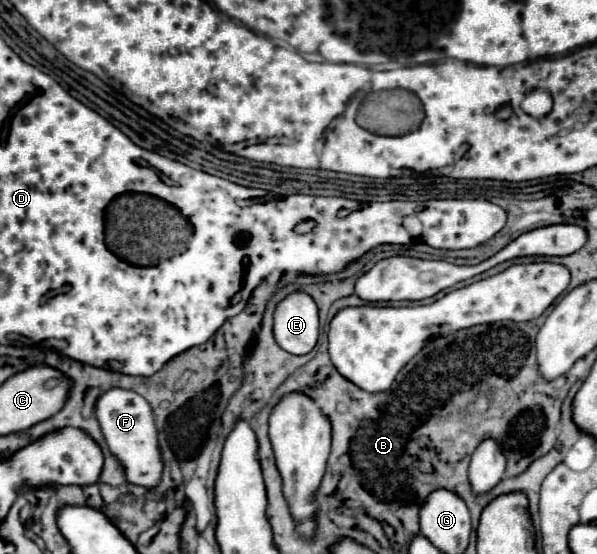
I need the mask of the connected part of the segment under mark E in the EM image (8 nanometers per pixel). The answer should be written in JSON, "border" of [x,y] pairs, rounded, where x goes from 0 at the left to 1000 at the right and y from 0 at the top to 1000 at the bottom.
{"border":[[[509,525],[479,532],[459,561],[459,612],[492,641],[509,641],[533,616],[533,558],[526,540]]]}

